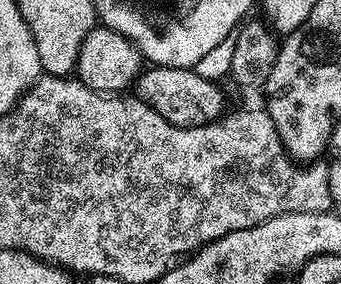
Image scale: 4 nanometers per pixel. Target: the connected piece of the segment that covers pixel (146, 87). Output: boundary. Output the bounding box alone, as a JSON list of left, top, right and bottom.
[137,65,225,127]

